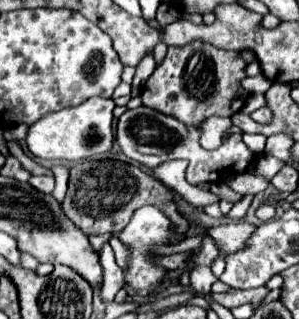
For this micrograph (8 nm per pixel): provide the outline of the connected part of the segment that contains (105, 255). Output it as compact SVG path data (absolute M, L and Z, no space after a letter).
M106 242L103 245L103 253L101 253L101 259L99 259L101 267L103 267L103 291L101 291L101 297L105 301L111 301L115 297L115 293L123 287L123 271L121 267L115 263L115 255L113 255L113 249L109 247L109 243Z

